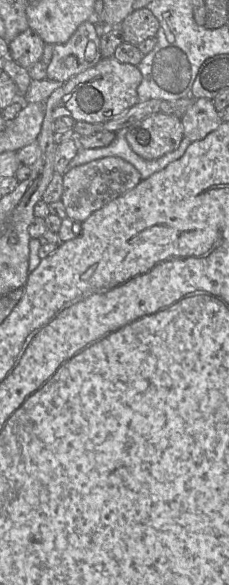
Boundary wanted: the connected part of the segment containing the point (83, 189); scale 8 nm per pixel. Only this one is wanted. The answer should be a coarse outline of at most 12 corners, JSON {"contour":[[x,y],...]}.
{"contour":[[105,157],[63,174],[67,218],[83,223],[133,189],[139,171]]}

